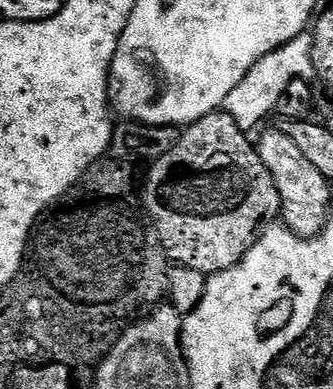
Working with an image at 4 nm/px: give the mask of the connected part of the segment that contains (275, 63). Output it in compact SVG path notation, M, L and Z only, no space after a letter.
M304 32L296 36L289 44L275 49L269 56L265 56L248 72L245 80L241 82L226 97L223 102L224 113L233 116L238 126L244 132L252 132L271 112L278 109L289 84L295 78L310 81L315 75L315 66L312 63L312 40L314 35Z

